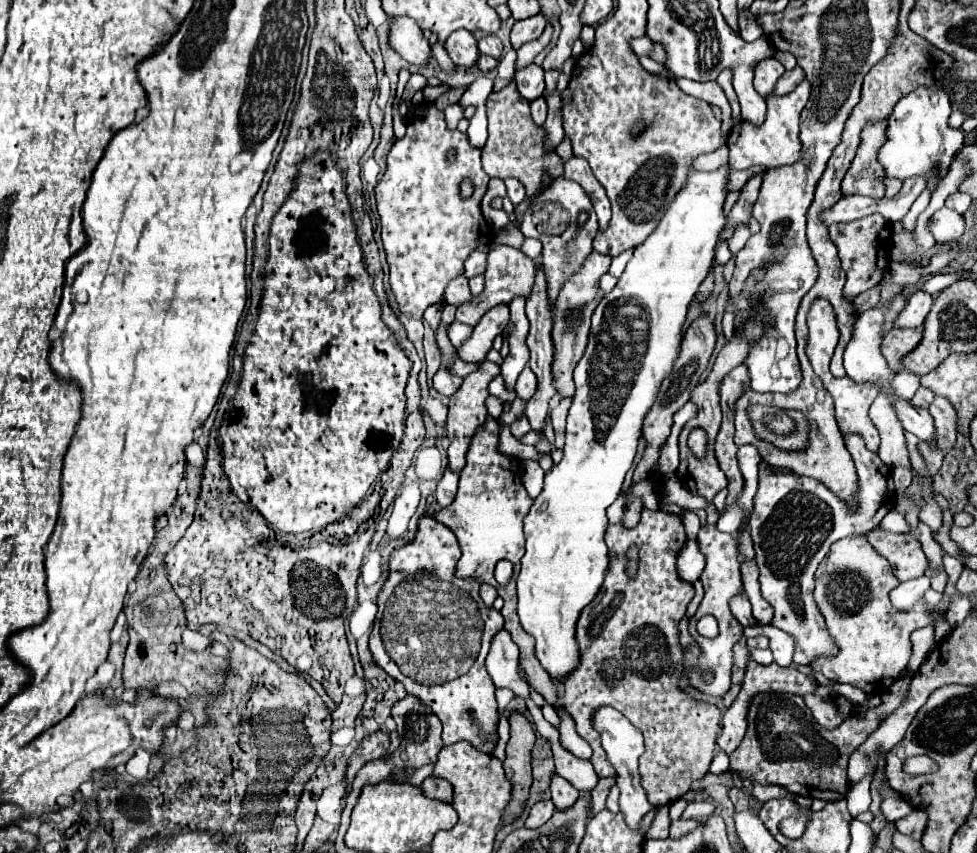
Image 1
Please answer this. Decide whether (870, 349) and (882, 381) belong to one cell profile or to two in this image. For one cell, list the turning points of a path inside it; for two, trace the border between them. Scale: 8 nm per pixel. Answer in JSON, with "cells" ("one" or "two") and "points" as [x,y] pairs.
{"cells":"one","points":[[876,365]]}

